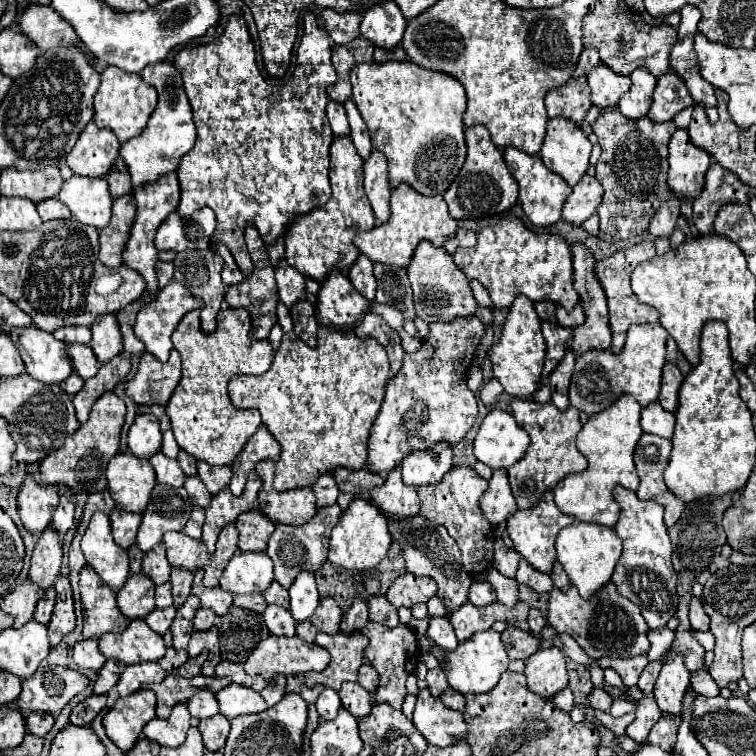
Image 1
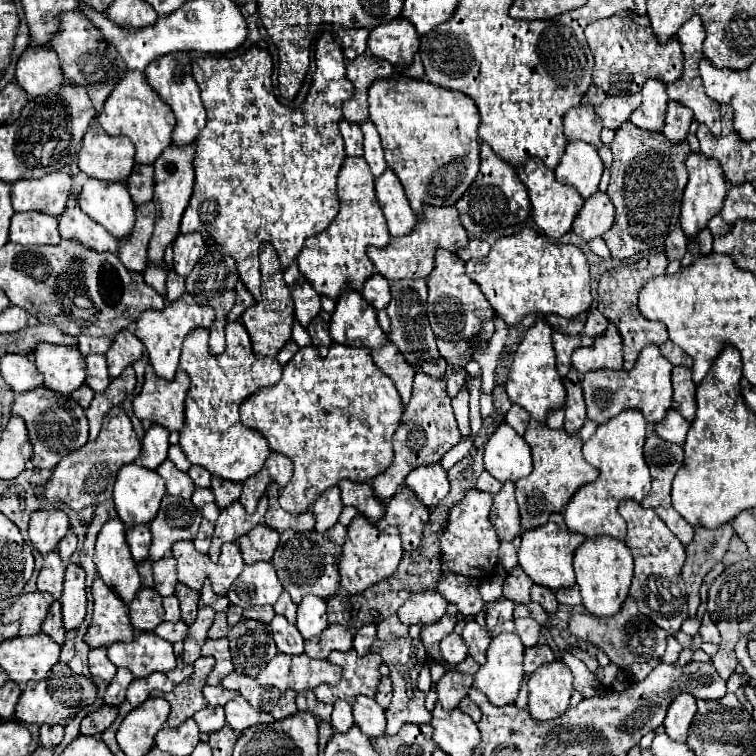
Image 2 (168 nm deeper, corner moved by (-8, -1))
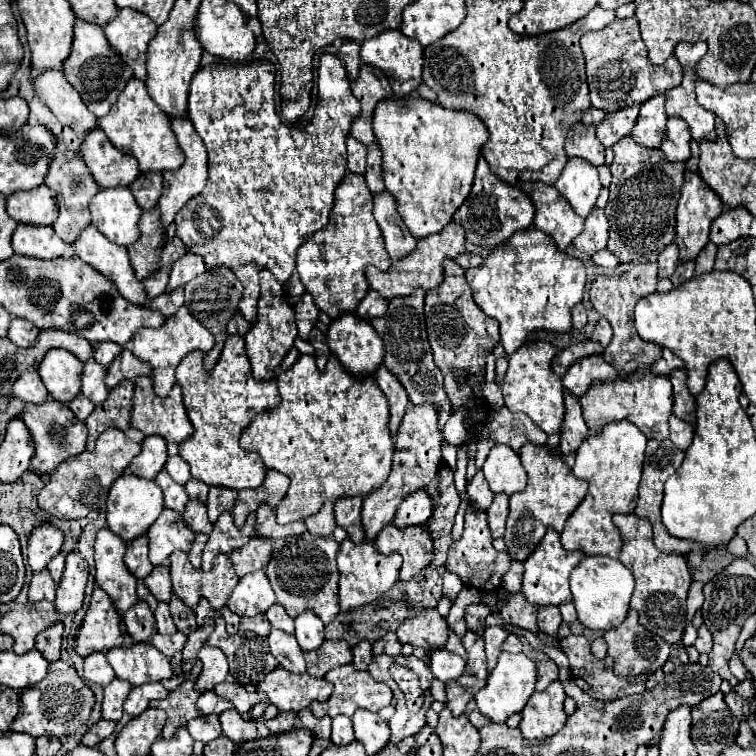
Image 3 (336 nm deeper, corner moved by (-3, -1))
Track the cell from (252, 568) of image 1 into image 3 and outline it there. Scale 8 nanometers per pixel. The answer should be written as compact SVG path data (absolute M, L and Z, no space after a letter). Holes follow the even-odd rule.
M253 571L239 579L237 587L229 597L227 607L241 617L245 615L253 617L265 613L273 603L275 603L275 593L265 571Z

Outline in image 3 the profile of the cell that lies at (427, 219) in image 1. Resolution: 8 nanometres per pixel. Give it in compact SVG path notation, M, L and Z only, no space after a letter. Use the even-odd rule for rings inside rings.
M451 221L443 227L441 233L419 239L415 251L393 261L389 271L379 271L373 265L365 267L365 277L371 285L371 289L379 291L385 299L391 299L393 295L411 295L415 287L423 287L425 291L429 291L429 289L437 287L443 279L443 259L455 259L463 251L465 251L465 231L461 225Z

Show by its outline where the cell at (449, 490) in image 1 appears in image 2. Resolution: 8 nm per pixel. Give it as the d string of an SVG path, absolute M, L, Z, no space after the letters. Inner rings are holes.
M470 489L466 493L466 499L452 507L450 521L446 531L442 533L440 545L442 545L442 569L454 571L462 575L470 575L474 579L486 579L494 573L498 565L498 547L500 539L494 531L494 525L490 523L490 509L492 509L492 495Z

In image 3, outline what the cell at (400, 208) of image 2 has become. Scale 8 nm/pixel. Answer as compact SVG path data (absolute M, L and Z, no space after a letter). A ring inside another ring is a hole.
M389 191L373 193L373 215L375 215L377 225L381 227L381 233L385 239L385 249L389 251L393 261L399 257L405 257L407 253L413 251L417 241L405 227L401 215L397 211L397 203L395 203L393 195L389 195Z

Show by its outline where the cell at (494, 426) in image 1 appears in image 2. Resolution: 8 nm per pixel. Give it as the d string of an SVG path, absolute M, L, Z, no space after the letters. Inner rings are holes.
M502 423L488 439L484 449L484 467L500 483L516 483L532 471L530 447L510 425Z

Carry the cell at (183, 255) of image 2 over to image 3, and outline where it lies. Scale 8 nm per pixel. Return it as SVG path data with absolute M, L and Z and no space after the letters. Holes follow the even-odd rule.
M185 253L181 259L177 259L173 263L173 269L171 269L171 279L169 279L169 285L167 289L175 289L175 287L181 287L185 283L189 283L189 279L193 279L195 275L199 275L201 271L205 271L205 263L203 263L203 257L197 255L197 253Z

